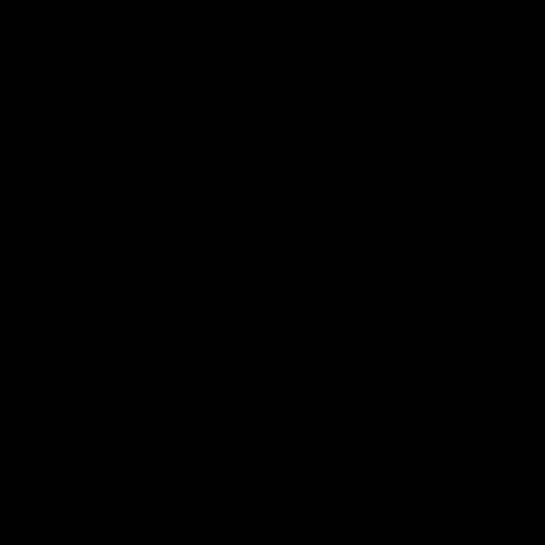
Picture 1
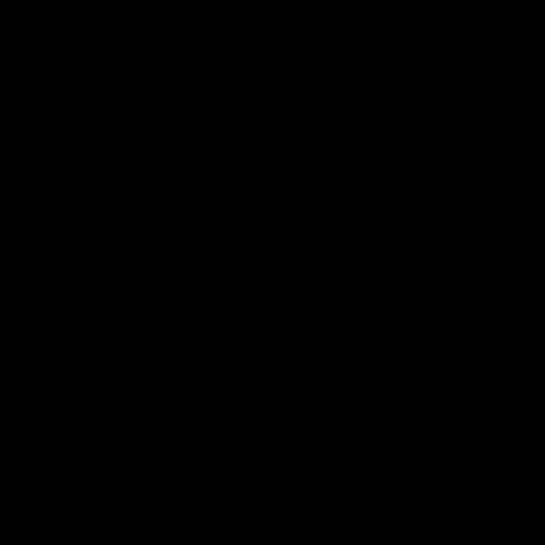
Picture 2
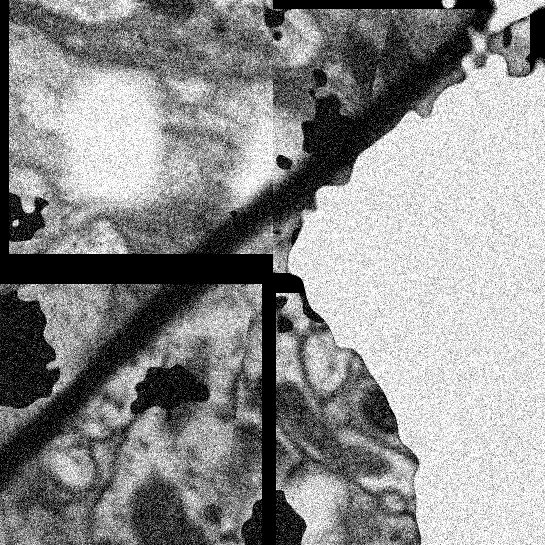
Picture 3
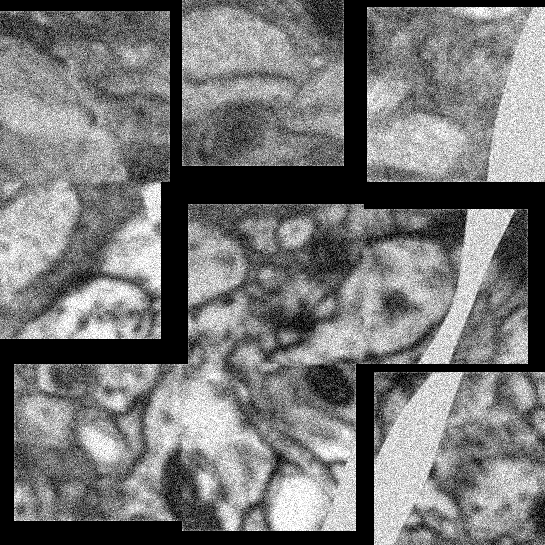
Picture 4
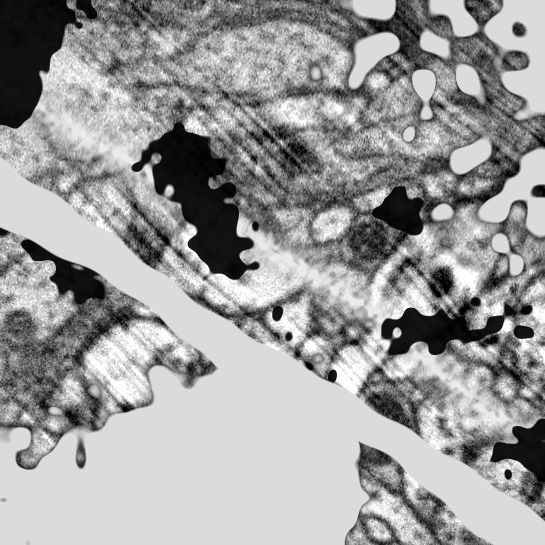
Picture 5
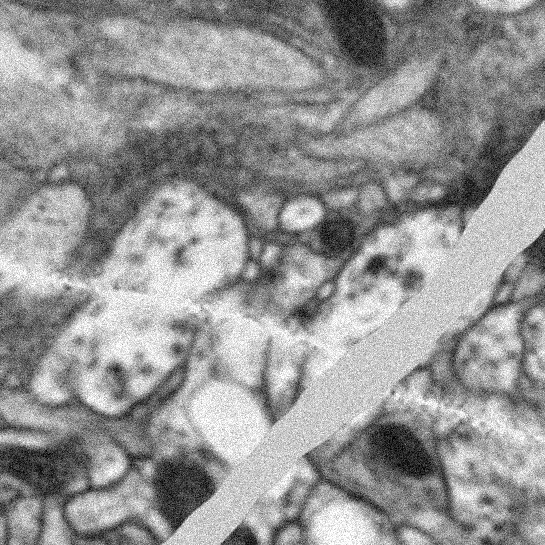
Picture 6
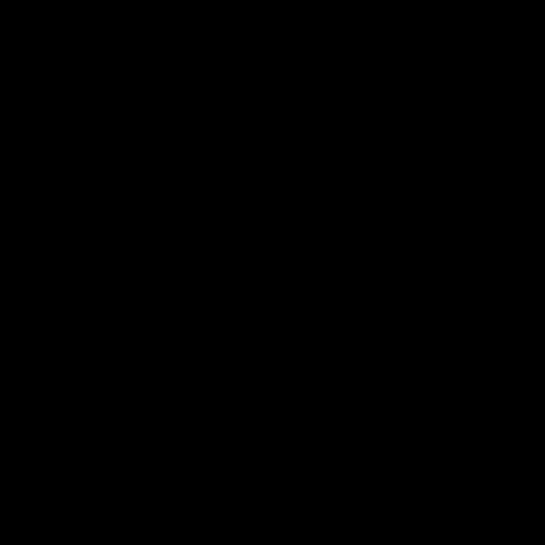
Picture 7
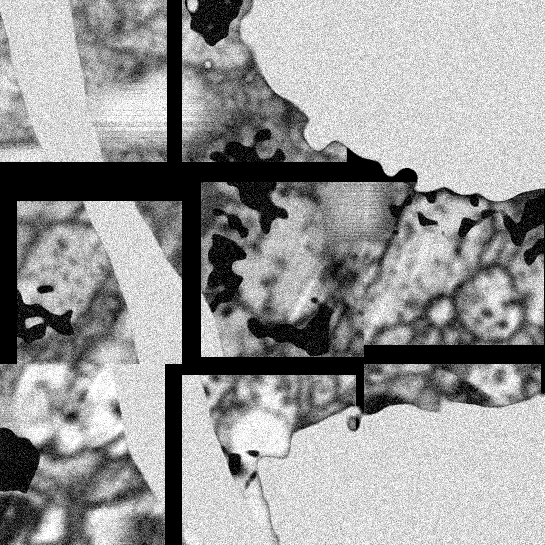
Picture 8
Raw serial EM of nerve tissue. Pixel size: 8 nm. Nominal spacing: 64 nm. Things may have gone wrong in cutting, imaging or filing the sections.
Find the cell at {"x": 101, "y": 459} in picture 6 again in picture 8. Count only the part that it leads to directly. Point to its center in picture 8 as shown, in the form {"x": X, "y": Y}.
{"x": 51, "y": 531}

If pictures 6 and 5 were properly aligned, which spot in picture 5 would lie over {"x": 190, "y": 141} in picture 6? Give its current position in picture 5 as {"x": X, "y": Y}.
{"x": 223, "y": 148}

